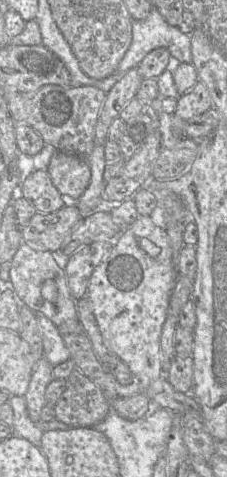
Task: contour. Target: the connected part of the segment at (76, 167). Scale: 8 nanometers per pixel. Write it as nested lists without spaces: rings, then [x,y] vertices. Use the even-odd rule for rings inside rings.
[[[60,150],[54,152],[46,171],[68,201],[77,200],[91,180],[91,169],[86,159]]]

